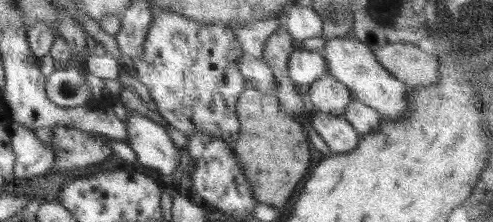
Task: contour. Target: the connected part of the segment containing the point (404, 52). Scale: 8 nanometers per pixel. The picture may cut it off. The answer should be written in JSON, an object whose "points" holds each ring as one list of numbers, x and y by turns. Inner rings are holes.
{"points":[[396,42,381,46,374,54,377,62,409,87,430,87,440,77,439,56,422,52,417,44]]}

